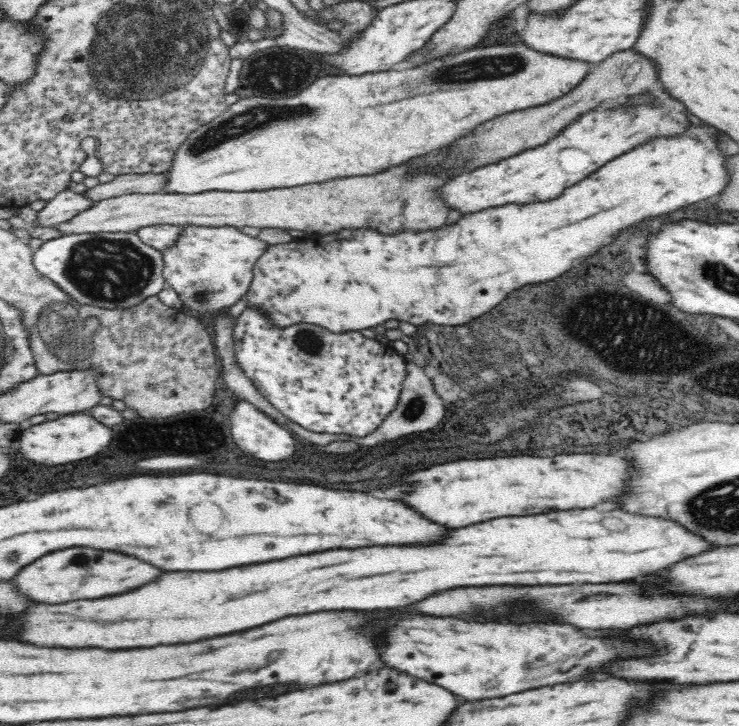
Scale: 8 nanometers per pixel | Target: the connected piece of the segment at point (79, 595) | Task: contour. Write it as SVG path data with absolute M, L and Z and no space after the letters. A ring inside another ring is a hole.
M66 548L32 562L18 574L16 582L24 594L38 602L68 604L74 600L98 600L106 596L126 594L156 582L164 574L166 570L124 552L100 548Z

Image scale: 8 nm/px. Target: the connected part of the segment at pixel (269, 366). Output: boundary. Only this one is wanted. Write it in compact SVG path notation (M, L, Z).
M251 308L240 314L233 339L238 363L256 389L304 430L364 438L399 401L407 362L392 343L368 340L358 332L336 336L312 324L280 330Z

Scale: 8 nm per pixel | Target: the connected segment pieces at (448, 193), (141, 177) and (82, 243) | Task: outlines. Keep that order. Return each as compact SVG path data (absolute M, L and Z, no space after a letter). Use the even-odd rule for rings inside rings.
M666 89L634 95L625 101L600 103L575 118L548 142L452 178L440 188L442 199L464 214L504 204L548 200L588 178L610 160L658 138L678 138L690 126L688 107Z
M122 174L108 183L100 183L85 192L92 204L100 200L116 198L128 194L156 194L161 192L161 186L165 181L163 174Z
M97 233L97 234L72 234L60 236L56 240L44 242L40 249L33 252L32 261L36 269L45 277L50 278L76 301L99 308L121 308L128 310L150 296L158 296L168 287L164 278L164 255L162 251L152 248L140 239L136 233Z

